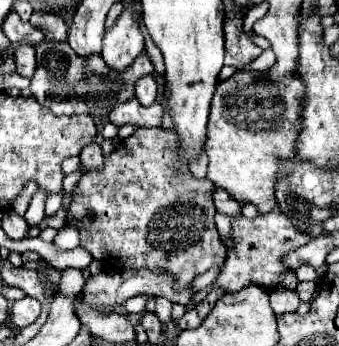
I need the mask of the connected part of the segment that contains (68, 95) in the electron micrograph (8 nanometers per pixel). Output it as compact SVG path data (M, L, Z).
M44 41L36 45L36 73L30 83L32 95L44 105L50 107L56 115L74 115L74 113L90 113L94 123L104 125L104 117L114 109L114 105L124 103L134 97L136 81L154 73L154 67L146 55L146 51L134 61L134 65L122 73L114 73L106 67L100 55L94 57L78 57L68 43Z

